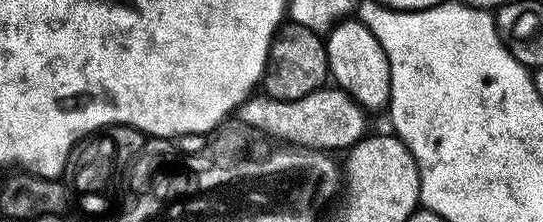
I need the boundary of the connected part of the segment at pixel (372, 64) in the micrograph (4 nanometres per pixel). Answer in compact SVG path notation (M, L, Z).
M345 18L327 33L328 71L335 87L348 93L361 108L387 109L390 94L390 62L386 50L378 46L378 38L366 30L366 26L356 18Z

